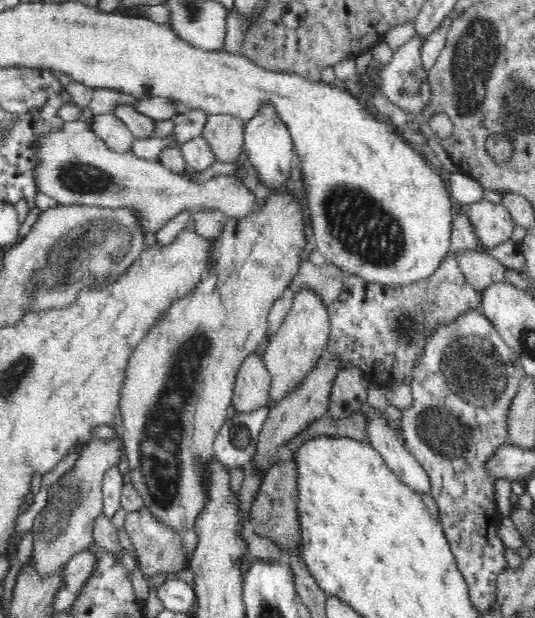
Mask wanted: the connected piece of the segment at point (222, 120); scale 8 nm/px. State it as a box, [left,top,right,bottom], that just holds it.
[201,115,244,164]

